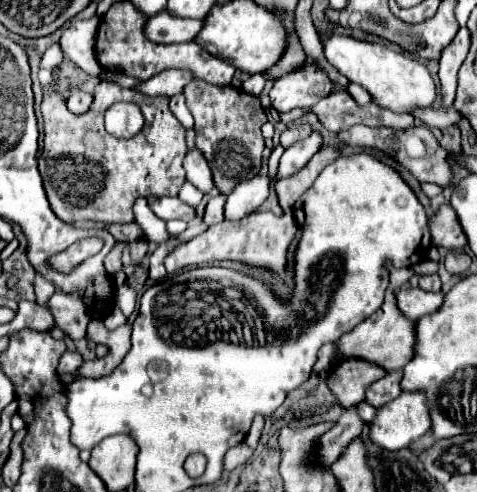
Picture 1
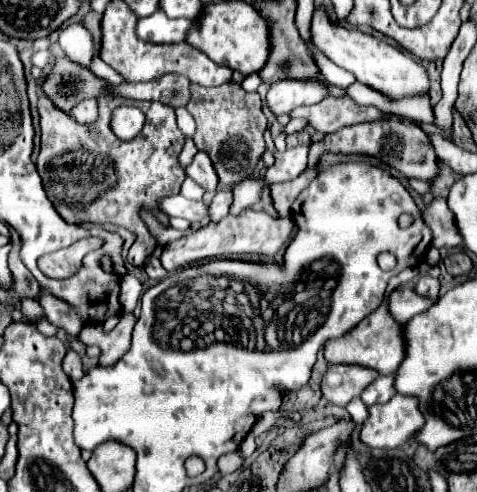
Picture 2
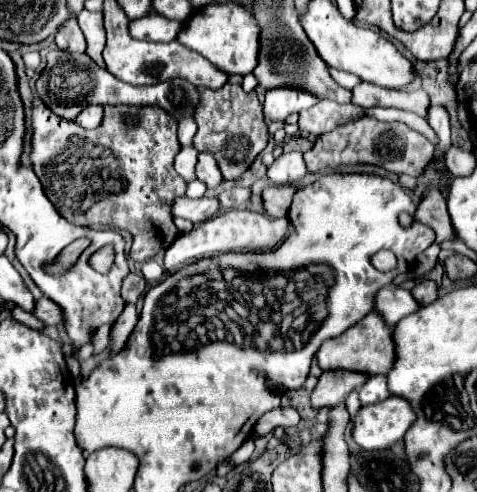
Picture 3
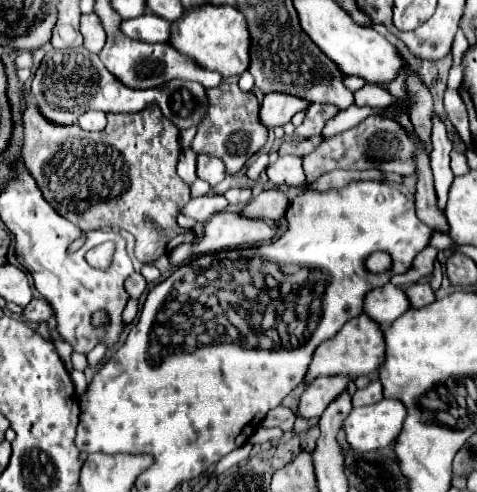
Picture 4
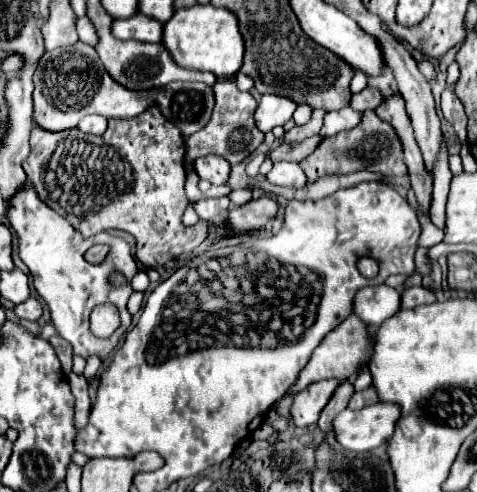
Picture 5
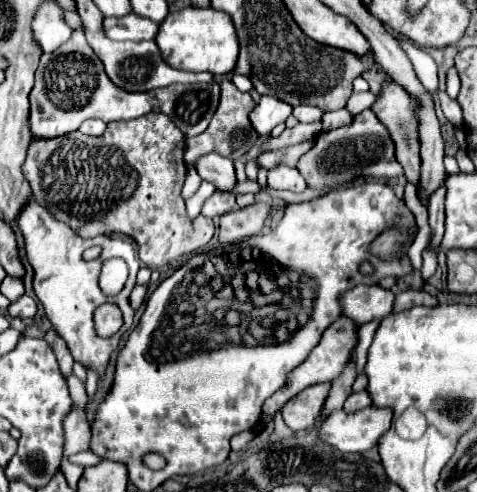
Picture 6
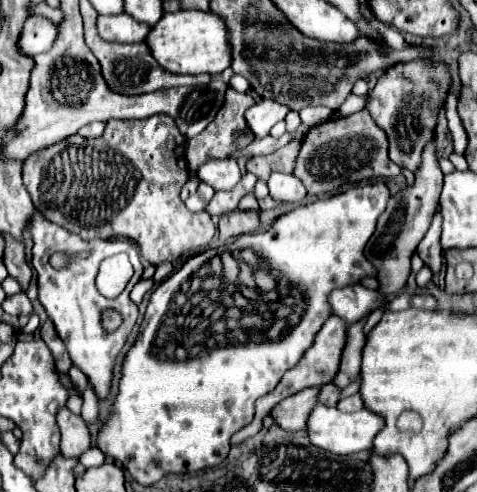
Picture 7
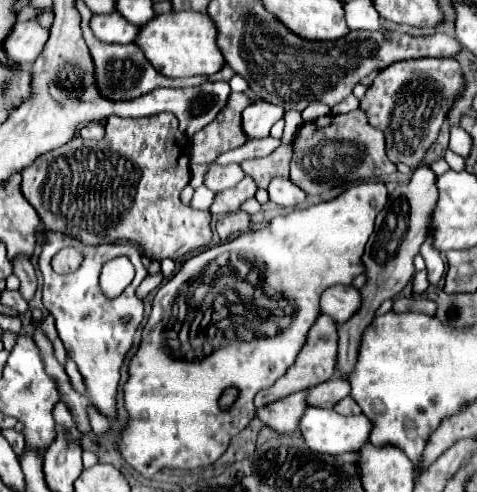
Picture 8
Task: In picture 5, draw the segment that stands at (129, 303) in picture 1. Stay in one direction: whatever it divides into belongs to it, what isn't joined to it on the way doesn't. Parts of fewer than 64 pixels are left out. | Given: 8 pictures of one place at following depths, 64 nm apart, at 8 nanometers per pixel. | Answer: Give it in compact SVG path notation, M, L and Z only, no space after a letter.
M138 270L138 272L134 274L134 278L132 278L130 284L132 284L132 290L134 290L134 292L144 292L144 290L148 288L150 280L148 280L148 276L146 276L144 270Z

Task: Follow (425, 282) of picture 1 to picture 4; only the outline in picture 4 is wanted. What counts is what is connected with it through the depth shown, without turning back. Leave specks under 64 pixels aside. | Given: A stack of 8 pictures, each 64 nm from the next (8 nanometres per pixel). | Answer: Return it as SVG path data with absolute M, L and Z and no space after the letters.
M416 282L410 288L406 288L406 294L412 300L412 308L422 308L422 306L432 304L436 300L430 284L422 284L422 282Z

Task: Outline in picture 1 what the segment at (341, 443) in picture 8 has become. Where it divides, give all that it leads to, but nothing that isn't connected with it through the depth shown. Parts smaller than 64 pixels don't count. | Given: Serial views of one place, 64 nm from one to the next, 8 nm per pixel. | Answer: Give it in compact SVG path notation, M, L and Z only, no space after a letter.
M402 392L396 400L382 406L374 422L370 422L370 440L374 440L384 450L400 450L400 448L408 448L414 440L424 436L430 428L432 428L432 418L430 418L426 394L424 392Z

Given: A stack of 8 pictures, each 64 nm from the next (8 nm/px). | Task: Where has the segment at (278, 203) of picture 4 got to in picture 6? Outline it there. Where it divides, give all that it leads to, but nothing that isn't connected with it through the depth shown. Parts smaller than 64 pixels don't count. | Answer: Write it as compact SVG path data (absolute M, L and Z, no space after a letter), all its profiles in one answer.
M254 202L246 208L232 210L220 218L220 242L232 244L242 242L254 234L260 234L264 230L264 222L270 214L270 206L262 202Z

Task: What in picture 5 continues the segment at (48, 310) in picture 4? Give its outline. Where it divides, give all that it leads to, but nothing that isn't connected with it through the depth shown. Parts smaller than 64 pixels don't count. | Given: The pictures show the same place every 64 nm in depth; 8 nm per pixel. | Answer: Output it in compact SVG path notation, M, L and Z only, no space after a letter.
M28 298L24 304L16 306L14 312L16 312L18 318L24 318L24 320L32 320L32 322L36 322L36 320L42 316L44 308L42 308L42 304L40 304L36 298Z

